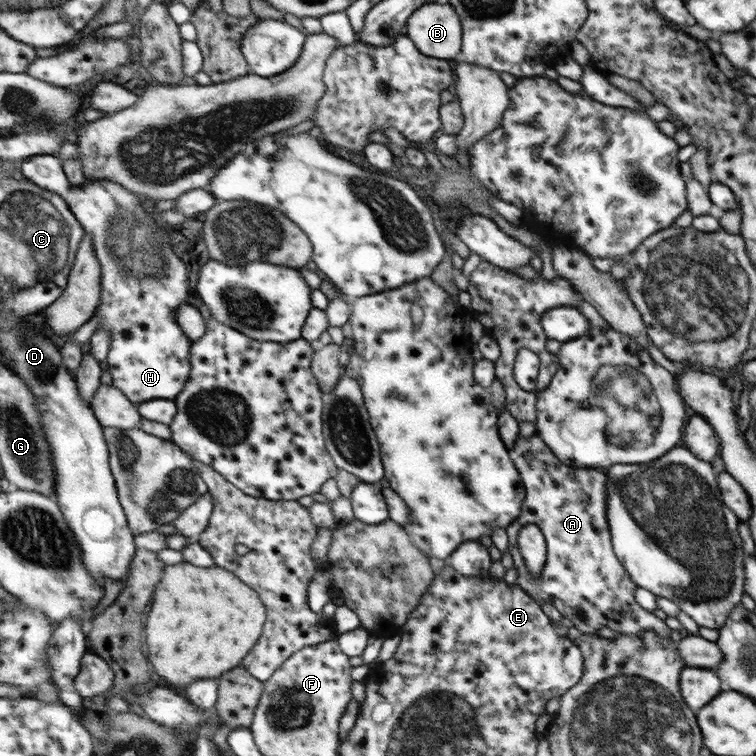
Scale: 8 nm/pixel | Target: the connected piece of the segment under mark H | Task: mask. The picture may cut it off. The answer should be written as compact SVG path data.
M37 155L23 160L21 171L24 176L41 188L60 194L68 203L79 223L87 234L93 236L95 254L102 262L102 304L96 315L100 316L97 329L112 332L106 368L110 371L113 386L122 390L135 404L153 399L173 400L181 392L190 374L190 350L193 342L183 334L177 323L178 306L187 294L187 276L183 262L171 252L161 234L155 214L145 210L141 196L131 192L126 186L112 180L88 178L82 186L72 186L58 155Z

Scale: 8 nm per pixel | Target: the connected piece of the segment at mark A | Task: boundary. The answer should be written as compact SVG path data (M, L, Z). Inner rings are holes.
M537 434L526 438L518 436L510 449L515 466L519 466L518 474L523 474L522 484L527 486L523 518L504 528L508 538L506 548L517 568L515 584L531 597L550 602L557 612L573 623L573 627L590 635L599 636L596 630L608 626L616 633L628 635L651 630L662 639L680 636L673 633L664 620L635 602L635 583L615 558L610 543L605 516L606 476L599 470L570 467L559 462ZM525 452L531 453L531 459L525 458ZM526 524L538 526L546 541L546 561L536 579L527 570L516 543L519 529Z

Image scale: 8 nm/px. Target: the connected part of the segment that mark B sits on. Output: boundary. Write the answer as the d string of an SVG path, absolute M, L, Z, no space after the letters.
M425 4L417 8L407 18L405 32L419 46L421 54L441 60L457 60L461 55L462 30L449 4Z

